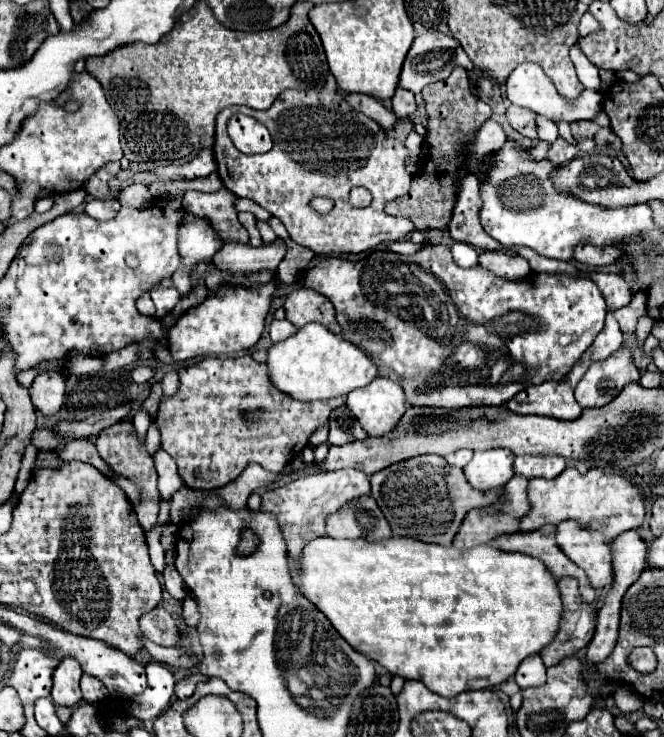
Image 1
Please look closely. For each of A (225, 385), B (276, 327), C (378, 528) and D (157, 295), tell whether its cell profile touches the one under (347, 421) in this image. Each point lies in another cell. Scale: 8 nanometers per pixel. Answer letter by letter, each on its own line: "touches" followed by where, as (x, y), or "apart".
A: touches (332, 411)
B: apart
C: apart
D: apart

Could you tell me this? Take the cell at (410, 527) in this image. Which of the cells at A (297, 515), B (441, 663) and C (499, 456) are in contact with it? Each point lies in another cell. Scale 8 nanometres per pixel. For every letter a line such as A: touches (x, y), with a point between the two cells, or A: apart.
A: touches (370, 485)
B: touches (421, 540)
C: touches (474, 487)

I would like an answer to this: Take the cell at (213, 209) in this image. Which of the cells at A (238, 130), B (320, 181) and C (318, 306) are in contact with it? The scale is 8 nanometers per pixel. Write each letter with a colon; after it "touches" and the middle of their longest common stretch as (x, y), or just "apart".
A: apart
B: touches (230, 191)
C: apart

